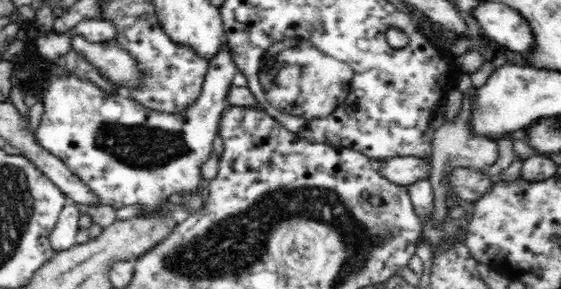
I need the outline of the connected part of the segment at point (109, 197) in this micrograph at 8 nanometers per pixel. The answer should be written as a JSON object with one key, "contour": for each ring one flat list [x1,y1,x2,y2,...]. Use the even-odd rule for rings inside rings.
{"contour":[[226,42,208,63,200,95,182,113,153,111,129,99,121,91,107,94,95,83,79,79,73,73,59,73,41,92,44,111,36,131,36,140,53,156,61,159,72,174,91,189,101,205,113,206,117,210,139,204,143,206,145,215,172,212,174,207,168,203,171,196,179,194,187,201,200,186,201,166,213,151,212,142,218,134,218,124,227,106,227,91,232,85,233,76,238,73]]}

